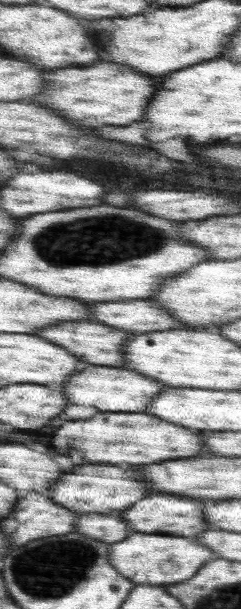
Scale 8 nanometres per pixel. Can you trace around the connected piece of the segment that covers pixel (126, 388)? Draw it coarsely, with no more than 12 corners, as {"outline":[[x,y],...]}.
{"outline":[[89,366],[63,384],[71,404],[147,410],[167,386],[125,368]]}

